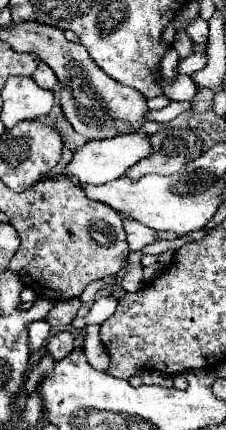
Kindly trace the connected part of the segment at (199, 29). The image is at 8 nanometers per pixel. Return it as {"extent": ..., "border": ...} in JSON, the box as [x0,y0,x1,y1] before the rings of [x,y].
{"extent":[187,18,209,44],"border":[[[197,18],[197,20],[193,20],[191,24],[189,24],[189,28],[187,28],[187,34],[191,36],[191,40],[195,42],[195,44],[205,44],[207,42],[207,34],[209,34],[209,26],[207,26],[207,22],[203,20],[203,18]]]}

